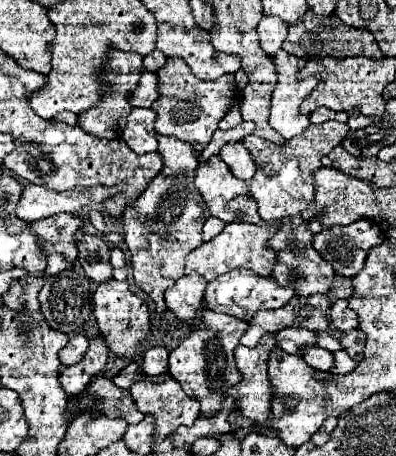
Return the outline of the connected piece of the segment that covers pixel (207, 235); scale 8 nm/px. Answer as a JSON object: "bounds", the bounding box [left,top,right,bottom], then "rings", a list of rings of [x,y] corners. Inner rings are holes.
{"bounds":[204,217,224,241],"rings":[[[210,217],[210,219],[204,223],[204,241],[214,239],[222,229],[224,229],[224,223],[222,223],[220,219],[216,219],[216,217]]]}

